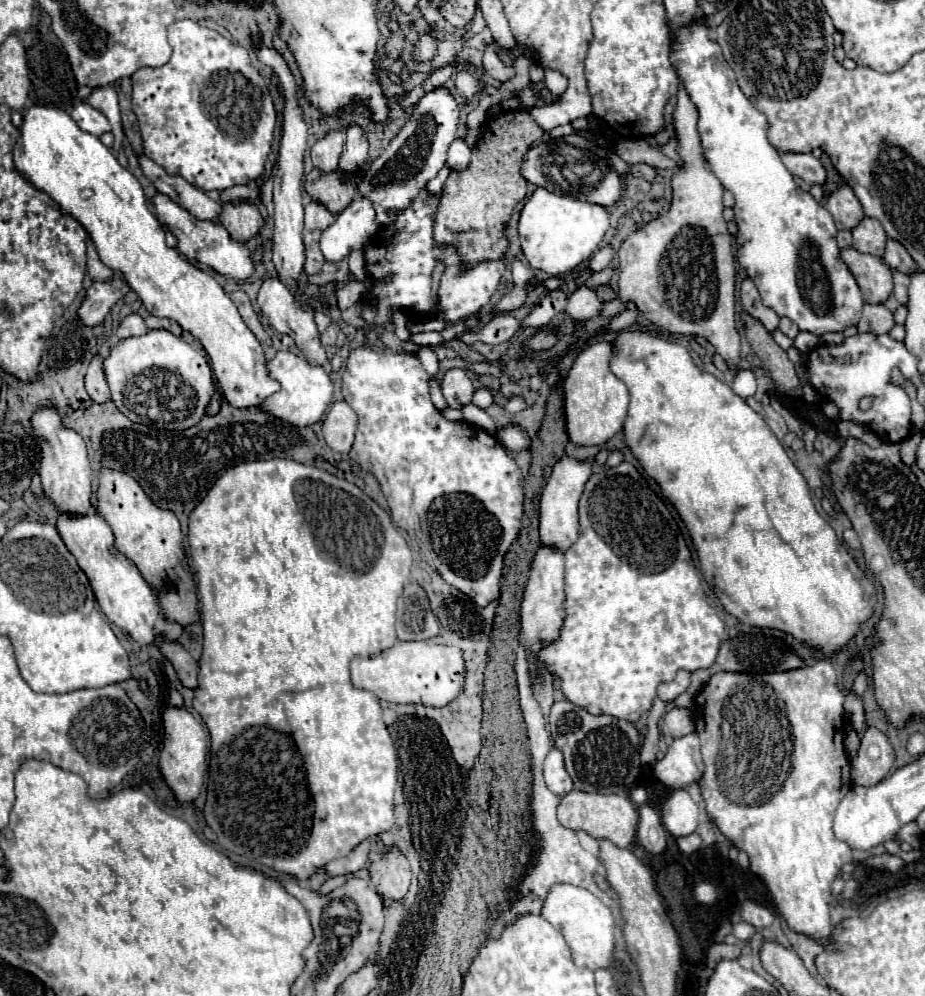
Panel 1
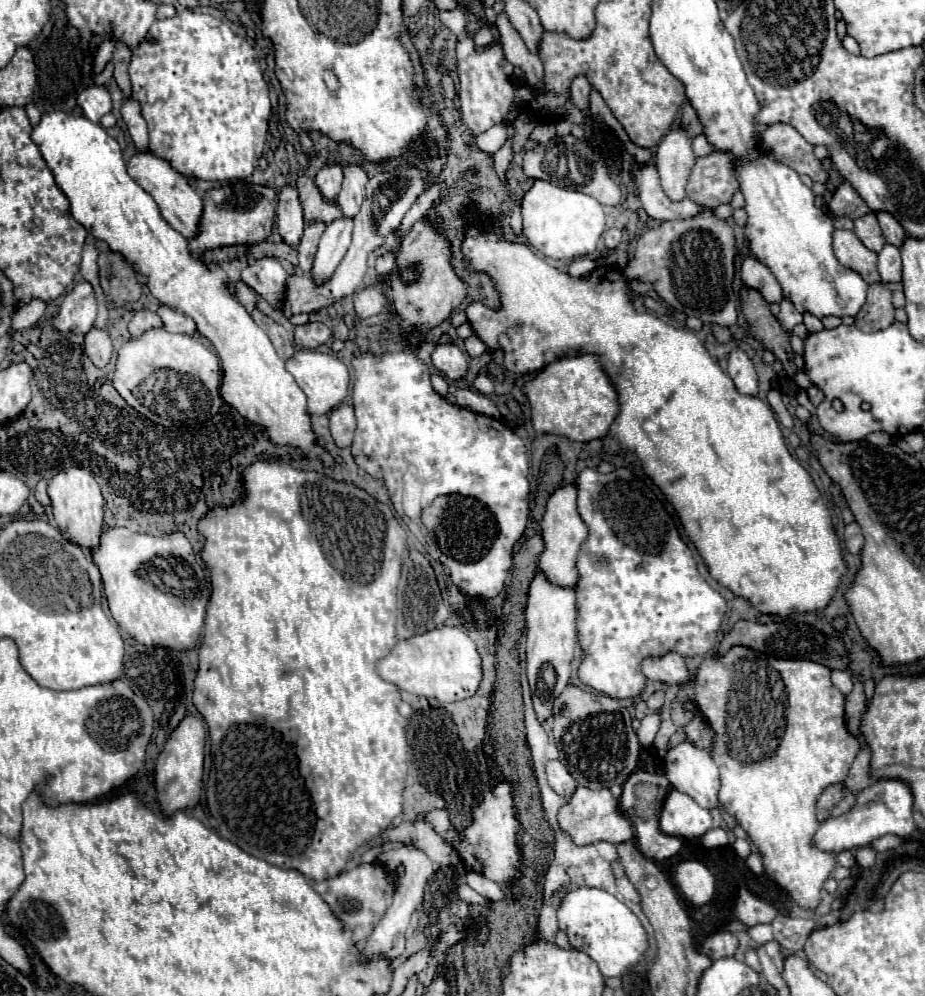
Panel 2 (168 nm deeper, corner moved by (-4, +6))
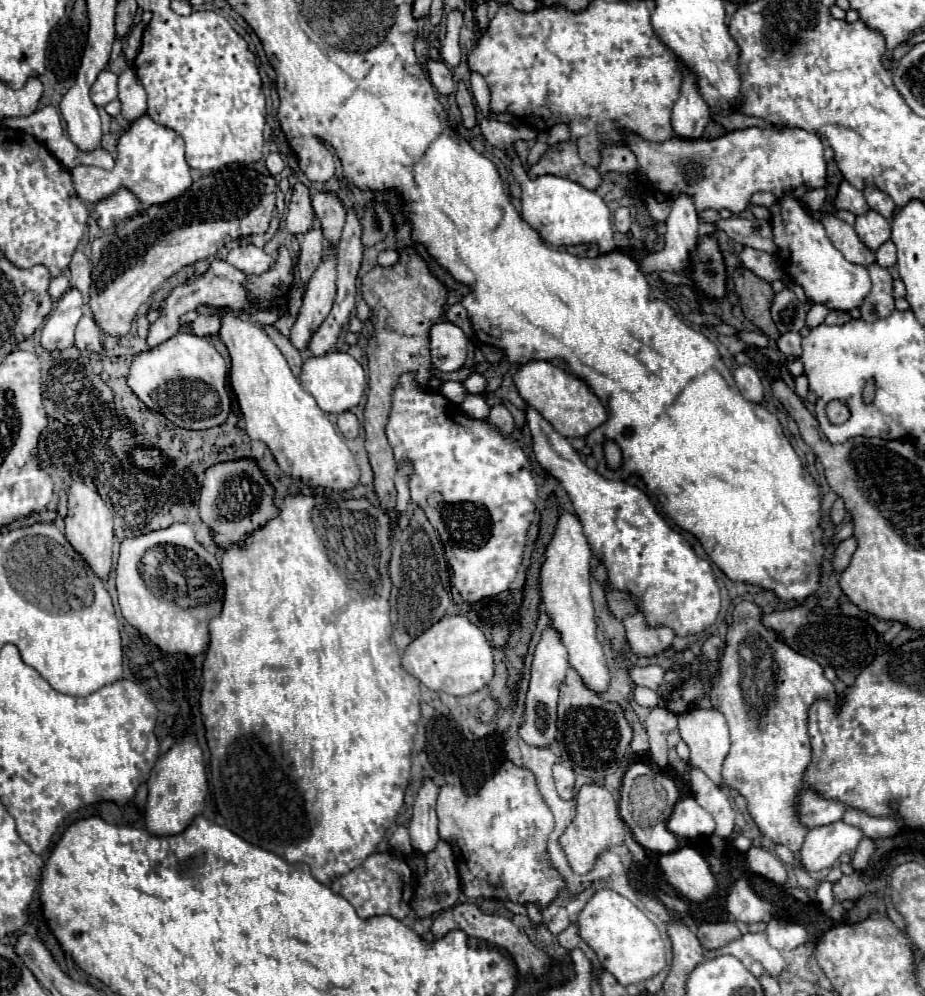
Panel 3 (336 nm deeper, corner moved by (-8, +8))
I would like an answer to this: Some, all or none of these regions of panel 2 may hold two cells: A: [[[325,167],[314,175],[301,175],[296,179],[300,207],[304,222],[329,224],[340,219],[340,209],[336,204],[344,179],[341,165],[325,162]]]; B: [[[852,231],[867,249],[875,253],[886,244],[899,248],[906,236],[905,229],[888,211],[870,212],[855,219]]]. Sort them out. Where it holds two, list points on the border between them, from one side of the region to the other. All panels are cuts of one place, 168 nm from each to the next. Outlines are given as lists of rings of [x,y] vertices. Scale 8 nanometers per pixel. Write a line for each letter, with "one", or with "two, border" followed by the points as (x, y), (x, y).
A: two, border (313, 175), (314, 185), (318, 192), (327, 201), (335, 203)
B: two, border (875, 212), (874, 215), (886, 243)

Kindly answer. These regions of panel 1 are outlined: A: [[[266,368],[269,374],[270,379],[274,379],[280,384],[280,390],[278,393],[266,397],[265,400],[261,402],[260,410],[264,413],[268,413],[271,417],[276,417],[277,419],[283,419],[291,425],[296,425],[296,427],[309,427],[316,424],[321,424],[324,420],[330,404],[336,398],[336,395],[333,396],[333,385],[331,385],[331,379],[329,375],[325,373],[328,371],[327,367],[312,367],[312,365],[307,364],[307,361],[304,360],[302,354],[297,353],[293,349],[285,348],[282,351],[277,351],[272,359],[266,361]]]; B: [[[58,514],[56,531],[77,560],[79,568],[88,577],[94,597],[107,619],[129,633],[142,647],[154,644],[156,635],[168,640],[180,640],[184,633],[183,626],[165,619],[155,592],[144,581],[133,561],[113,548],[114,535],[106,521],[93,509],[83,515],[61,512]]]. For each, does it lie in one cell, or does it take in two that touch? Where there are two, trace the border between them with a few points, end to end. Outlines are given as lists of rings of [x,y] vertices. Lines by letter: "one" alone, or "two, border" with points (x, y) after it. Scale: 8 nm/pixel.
A: one
B: one

